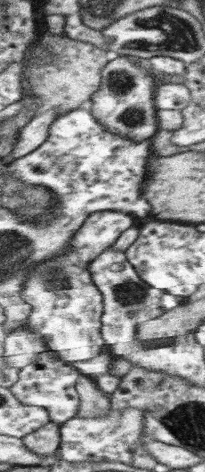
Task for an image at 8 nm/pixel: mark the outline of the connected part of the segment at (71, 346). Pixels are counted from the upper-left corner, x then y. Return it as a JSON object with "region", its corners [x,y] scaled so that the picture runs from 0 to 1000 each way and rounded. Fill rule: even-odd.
{"region":[[[507,447],[488,456],[449,456],[341,515],[351,532],[332,540],[263,549],[244,561],[215,561],[205,574],[146,570],[107,629],[156,646],[166,659],[127,693],[156,706],[195,706],[224,735],[244,744],[273,744],[302,765],[439,765],[488,756],[517,739],[517,722],[498,710],[517,638],[507,621],[449,591],[439,561],[507,532],[566,519],[605,489],[644,485],[654,472],[654,456],[615,447]]]}

